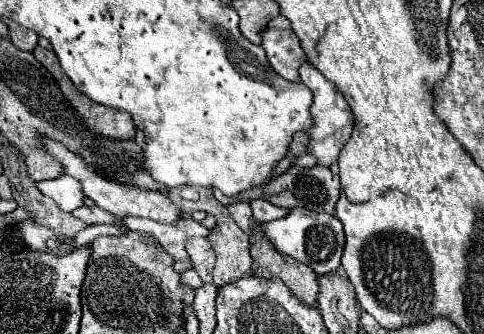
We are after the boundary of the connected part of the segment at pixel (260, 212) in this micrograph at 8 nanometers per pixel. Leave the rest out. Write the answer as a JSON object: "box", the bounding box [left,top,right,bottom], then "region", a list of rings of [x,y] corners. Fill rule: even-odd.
{"box":[249,199,289,223],"region":[[[263,199],[251,201],[249,205],[253,209],[255,221],[261,221],[261,223],[269,223],[269,221],[275,221],[275,219],[283,219],[289,213],[289,211],[283,211],[283,207],[275,207],[273,203],[267,203]]]}

